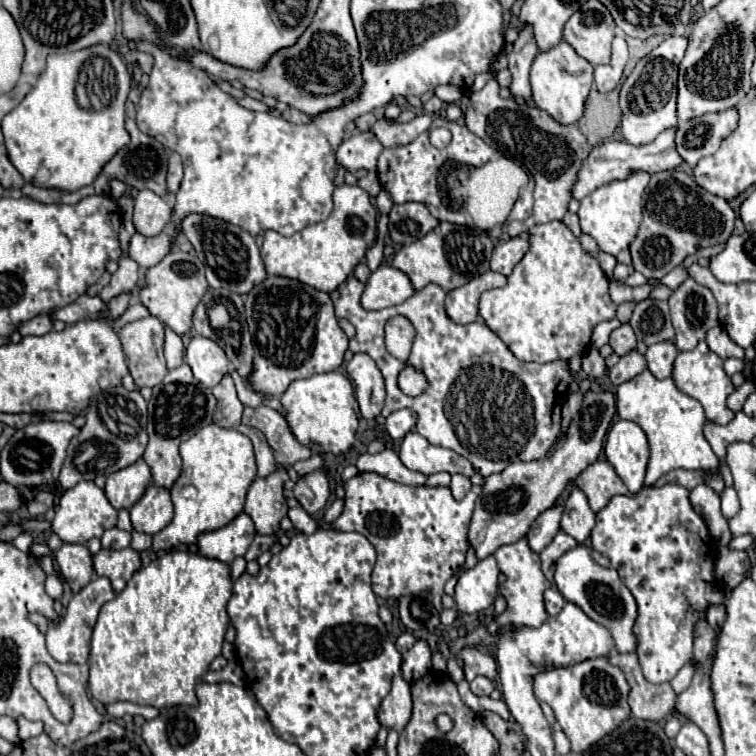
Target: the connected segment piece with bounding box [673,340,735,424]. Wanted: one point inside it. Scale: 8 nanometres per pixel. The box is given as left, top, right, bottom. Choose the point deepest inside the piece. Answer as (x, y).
(699, 373)

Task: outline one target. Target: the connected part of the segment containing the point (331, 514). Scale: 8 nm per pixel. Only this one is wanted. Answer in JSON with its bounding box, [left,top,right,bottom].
[322,499,344,523]

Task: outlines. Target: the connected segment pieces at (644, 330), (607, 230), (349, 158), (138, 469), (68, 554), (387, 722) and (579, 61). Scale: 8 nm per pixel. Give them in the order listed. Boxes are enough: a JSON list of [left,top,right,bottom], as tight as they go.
[[629,300,675,346],[579,172,649,254],[337,132,383,172],[105,458,151,510],[55,544,93,592],[379,676,413,732],[531,40,593,124]]

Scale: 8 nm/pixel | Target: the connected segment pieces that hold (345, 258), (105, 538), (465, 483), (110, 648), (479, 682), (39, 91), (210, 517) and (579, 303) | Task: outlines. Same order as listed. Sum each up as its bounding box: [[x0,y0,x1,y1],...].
[[261,184,377,292],[101,528,131,550],[449,474,471,500],[89,552,233,708],[469,676,495,696],[1,44,131,192],[153,424,257,552],[479,220,617,362]]

